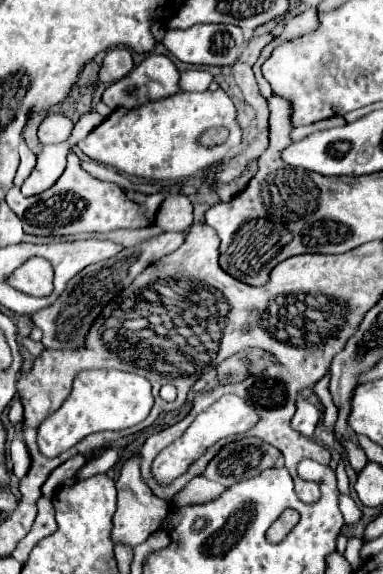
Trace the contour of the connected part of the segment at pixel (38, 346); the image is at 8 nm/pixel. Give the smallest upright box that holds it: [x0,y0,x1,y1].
[18,336,44,356]

